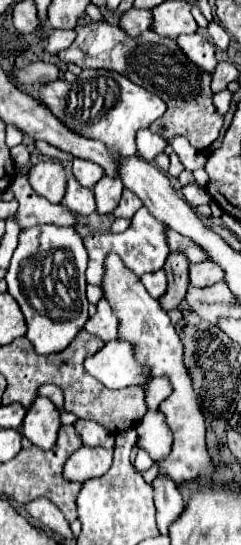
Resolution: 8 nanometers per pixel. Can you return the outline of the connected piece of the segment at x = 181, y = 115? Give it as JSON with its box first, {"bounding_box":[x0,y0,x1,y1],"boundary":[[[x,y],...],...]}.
{"bounding_box":[58,23,224,151],"boundary":[[[90,23],[88,27],[76,29],[78,37],[70,45],[70,49],[58,53],[62,61],[76,63],[82,69],[88,67],[102,67],[102,69],[114,69],[134,83],[142,85],[144,89],[160,95],[160,99],[166,103],[166,113],[156,119],[150,125],[150,131],[162,135],[164,139],[170,139],[174,135],[188,137],[190,145],[196,151],[206,151],[220,135],[224,117],[216,113],[216,107],[212,103],[212,89],[210,81],[212,75],[208,71],[202,71],[196,67],[178,47],[178,43],[170,37],[158,35],[154,29],[144,31],[140,37],[126,35],[118,25],[110,23]]]}

